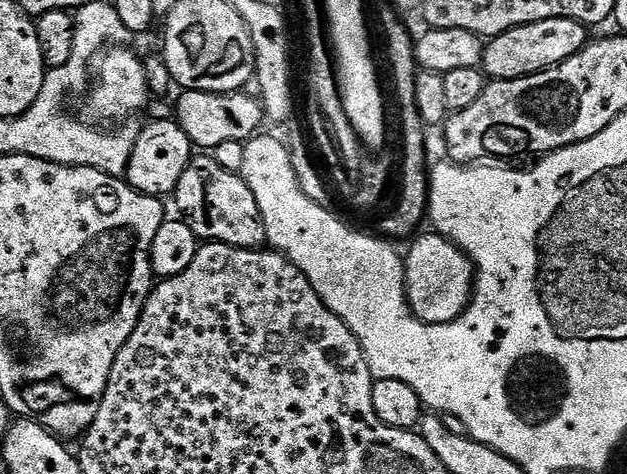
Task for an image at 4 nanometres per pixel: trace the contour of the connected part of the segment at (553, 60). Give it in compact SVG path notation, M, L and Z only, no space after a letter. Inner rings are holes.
M558 16L541 22L529 22L513 30L505 30L500 36L490 37L483 51L484 73L491 80L516 80L556 68L561 62L573 58L589 43L588 25L580 20Z

